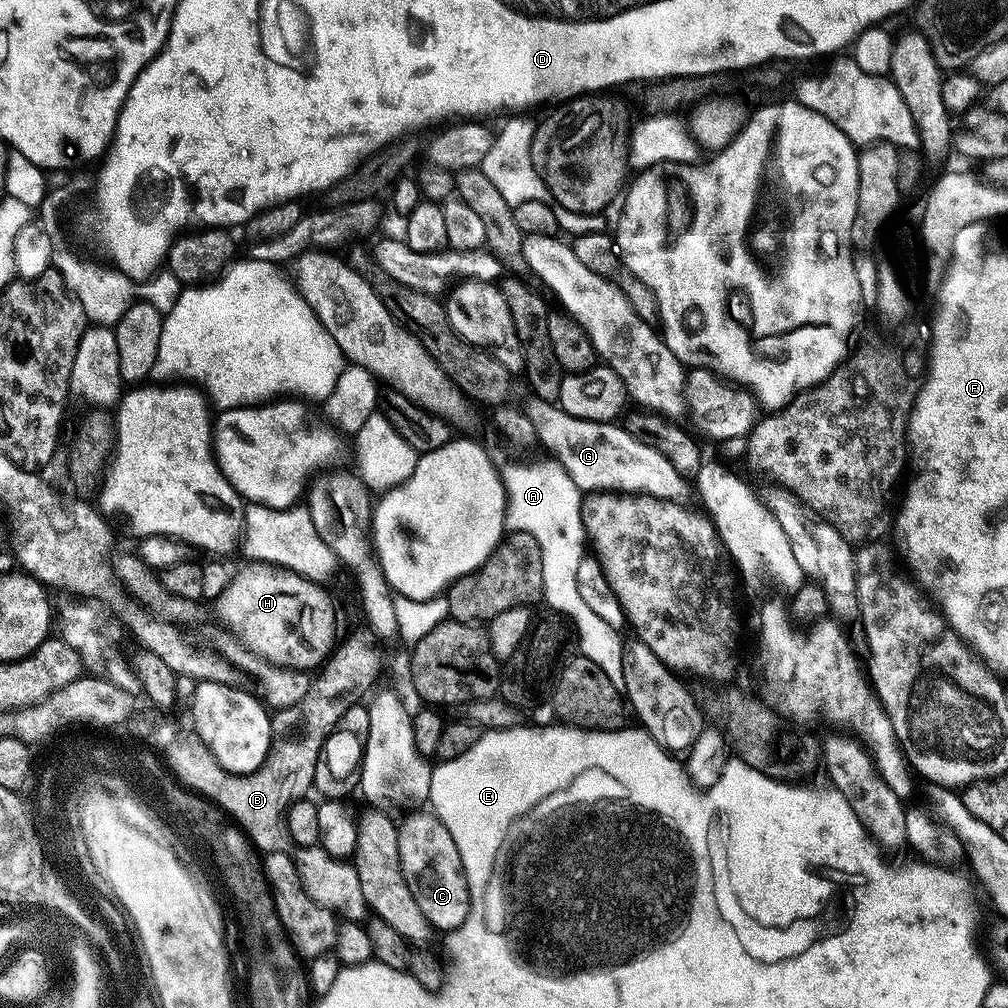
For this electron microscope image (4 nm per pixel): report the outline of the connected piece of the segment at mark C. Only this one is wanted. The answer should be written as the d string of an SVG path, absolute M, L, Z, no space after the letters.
M412 810L405 816L408 817L404 821L401 819L398 824L398 858L402 862L406 886L410 886L414 902L418 902L422 914L432 923L433 929L440 931L441 928L444 934L453 932L466 922L472 905L458 846L454 846L450 830L442 826L435 812Z

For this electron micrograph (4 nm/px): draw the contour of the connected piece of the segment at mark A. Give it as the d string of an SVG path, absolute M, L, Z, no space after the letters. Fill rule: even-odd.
M552 458L548 460L546 464L512 468L508 473L503 473L508 494L507 527L511 531L534 534L534 538L538 538L538 546L542 550L543 603L548 603L553 613L567 618L574 625L578 644L580 640L579 655L594 662L606 678L618 676L622 680L625 641L620 640L621 633L606 626L606 622L602 622L602 618L598 618L598 614L582 602L582 594L578 594L578 562L582 562L586 555L586 535L580 513L582 493L561 464Z

